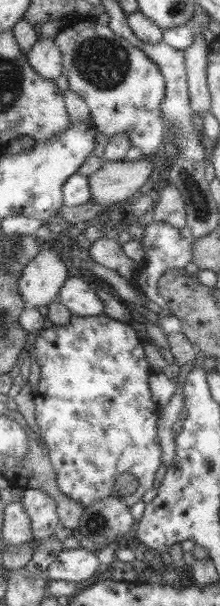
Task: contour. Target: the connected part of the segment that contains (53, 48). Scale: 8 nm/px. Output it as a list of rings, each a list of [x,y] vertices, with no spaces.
[[[38,38],[27,56],[28,63],[48,80],[56,80],[63,70],[61,49],[53,38]]]

